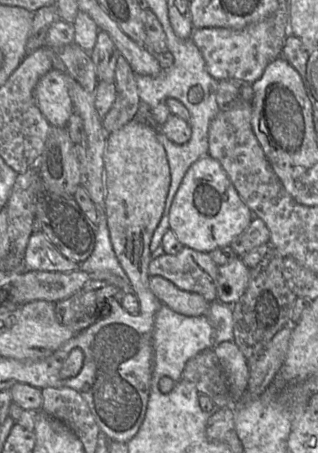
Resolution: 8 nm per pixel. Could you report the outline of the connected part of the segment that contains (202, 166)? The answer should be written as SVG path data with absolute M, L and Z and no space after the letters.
M204 156L189 167L181 181L169 210L169 229L184 247L209 253L229 246L252 219L251 210L241 200L221 164Z

